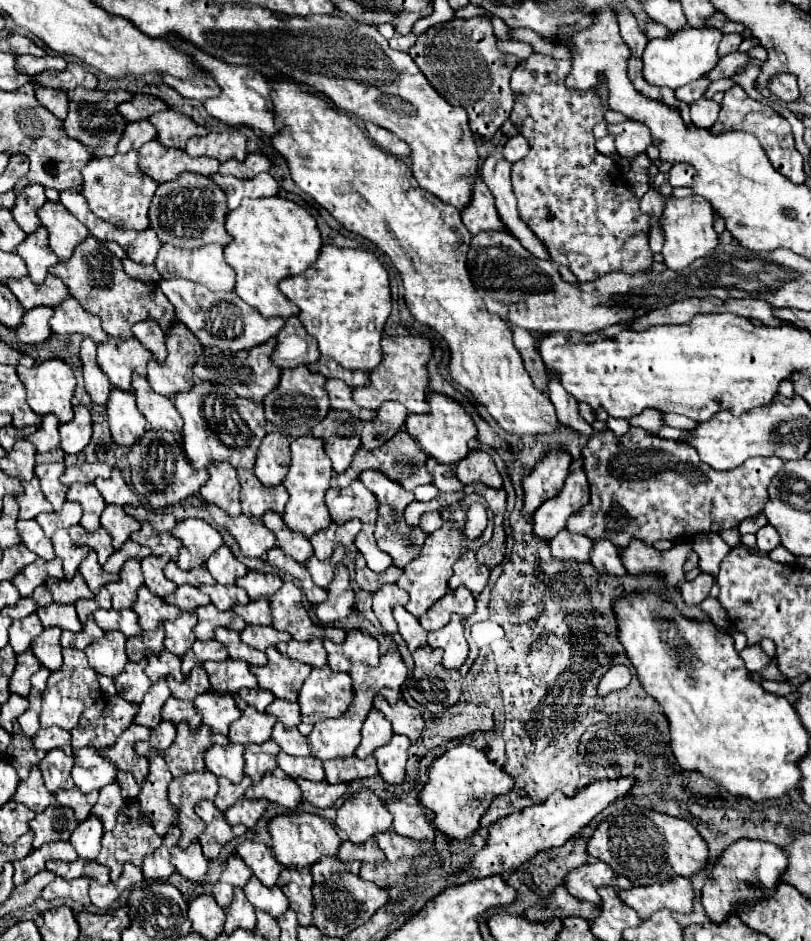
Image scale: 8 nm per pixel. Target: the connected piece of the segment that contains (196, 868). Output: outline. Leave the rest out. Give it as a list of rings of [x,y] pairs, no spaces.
[[[193,842],[187,850],[181,850],[179,846],[175,846],[173,850],[171,850],[171,862],[173,862],[173,866],[177,868],[177,872],[183,876],[183,878],[187,878],[187,880],[193,880],[193,882],[197,882],[197,880],[201,880],[205,874],[207,874],[207,870],[209,870],[209,862],[207,862],[207,858],[203,856],[203,852],[201,852],[201,844],[199,842]]]

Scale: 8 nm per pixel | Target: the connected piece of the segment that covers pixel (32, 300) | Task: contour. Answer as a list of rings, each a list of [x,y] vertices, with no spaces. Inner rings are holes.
[[[49,274],[49,278],[45,278],[45,282],[41,286],[29,282],[29,278],[21,278],[21,280],[9,280],[7,282],[9,290],[15,294],[15,298],[19,300],[23,310],[33,310],[37,306],[59,306],[65,298],[69,298],[69,290],[65,288],[65,284]]]

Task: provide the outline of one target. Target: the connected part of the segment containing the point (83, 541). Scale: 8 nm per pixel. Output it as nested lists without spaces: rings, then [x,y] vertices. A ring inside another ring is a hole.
[[[71,527],[68,529],[68,533],[75,544],[79,545],[80,543],[81,545],[89,546],[91,550],[95,550],[97,556],[99,556],[99,564],[103,564],[115,552],[113,546],[111,546],[109,534],[103,528],[94,533],[87,533],[85,531],[75,532],[74,528]]]

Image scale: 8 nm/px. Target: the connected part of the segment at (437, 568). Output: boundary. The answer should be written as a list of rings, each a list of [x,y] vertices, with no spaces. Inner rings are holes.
[[[465,496],[465,498],[457,500],[457,502],[453,502],[451,506],[447,506],[445,510],[441,510],[443,526],[437,532],[433,532],[433,534],[429,534],[425,538],[419,556],[403,568],[403,574],[397,580],[397,586],[401,586],[403,590],[409,592],[409,602],[405,604],[405,610],[411,612],[413,616],[421,616],[427,608],[431,608],[449,590],[447,582],[449,582],[449,574],[453,574],[451,566],[459,558],[461,550],[465,550],[465,548],[479,548],[475,544],[477,540],[469,542],[465,538],[465,514],[467,514],[467,510],[469,510],[469,506],[473,502],[479,502],[479,500]],[[453,522],[455,522],[455,528],[453,528]]]

